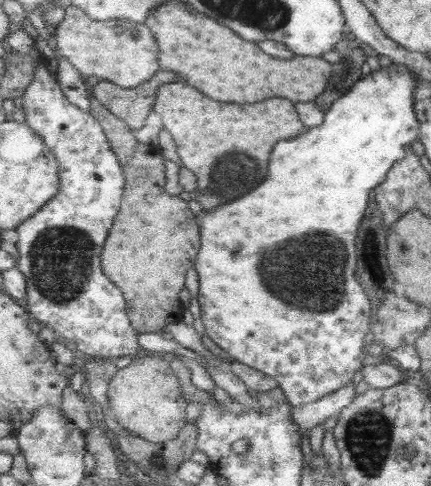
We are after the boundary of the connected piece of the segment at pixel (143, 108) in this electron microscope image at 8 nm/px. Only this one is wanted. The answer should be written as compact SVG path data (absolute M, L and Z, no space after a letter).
M160 70L154 75L154 78L147 80L141 86L136 88L122 88L109 80L102 79L91 87L92 94L103 104L109 108L116 116L119 116L132 130L142 128L148 120L148 114L152 112L154 103L157 99L159 88L162 85L171 82L180 82L184 78L180 78L176 72L168 72Z

